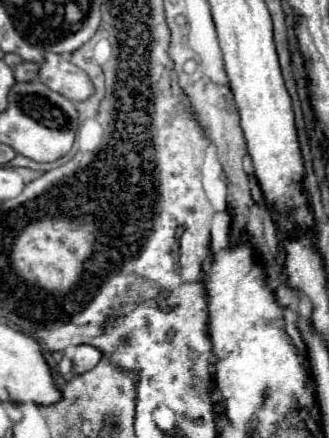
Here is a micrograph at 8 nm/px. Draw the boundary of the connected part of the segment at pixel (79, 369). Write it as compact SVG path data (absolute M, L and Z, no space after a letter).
M78 345L74 351L74 373L84 373L90 371L98 361L102 359L102 351L92 347L92 345Z

